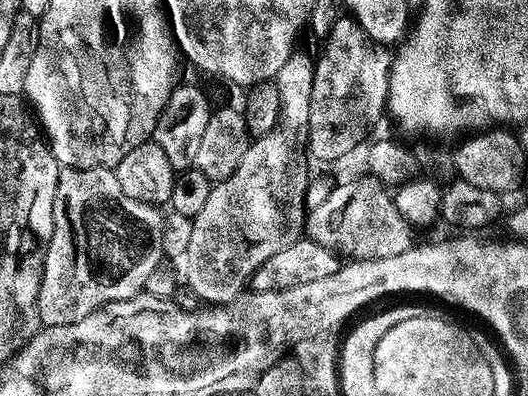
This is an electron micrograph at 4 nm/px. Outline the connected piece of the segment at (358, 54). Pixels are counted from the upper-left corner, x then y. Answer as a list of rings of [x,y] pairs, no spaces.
[[[339,17],[335,20],[326,39],[321,44],[322,52],[314,63],[312,81],[312,118],[308,121],[308,155],[311,160],[342,159],[350,155],[358,146],[363,146],[362,138],[370,131],[370,126],[387,110],[390,97],[392,55],[386,51],[387,44],[378,43],[359,25],[353,17]]]

